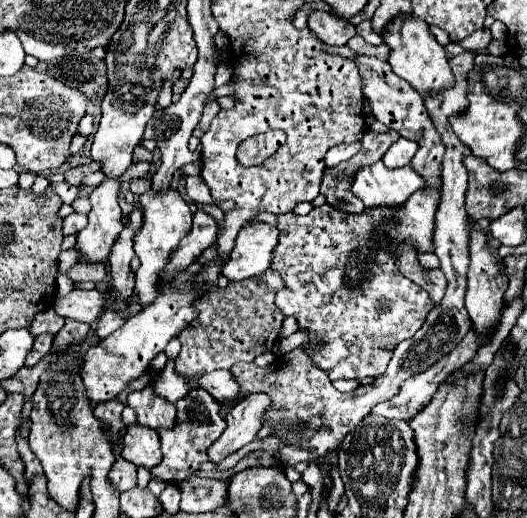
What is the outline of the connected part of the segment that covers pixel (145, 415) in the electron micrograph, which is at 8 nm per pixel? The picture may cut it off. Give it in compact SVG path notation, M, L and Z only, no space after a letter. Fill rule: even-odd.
M150 372L150 382L144 386L144 390L130 392L128 394L128 406L132 406L138 412L138 424L144 424L148 428L172 428L176 418L176 406L164 398L160 398L154 392L154 380L160 376L160 372Z

